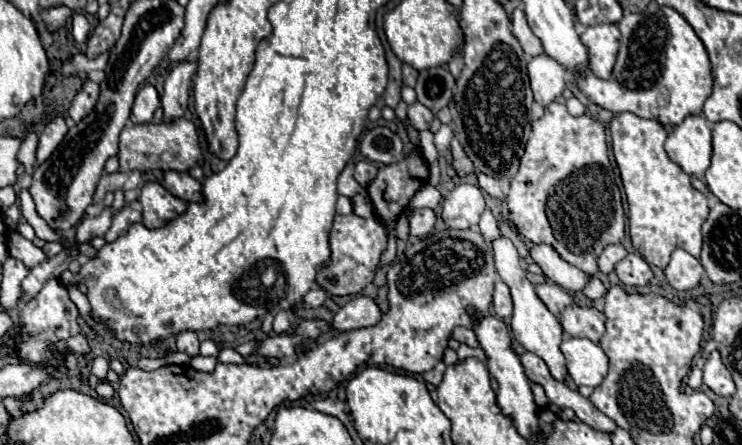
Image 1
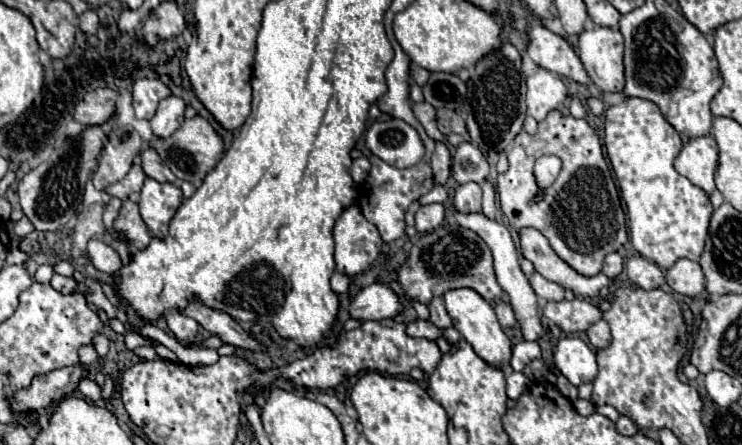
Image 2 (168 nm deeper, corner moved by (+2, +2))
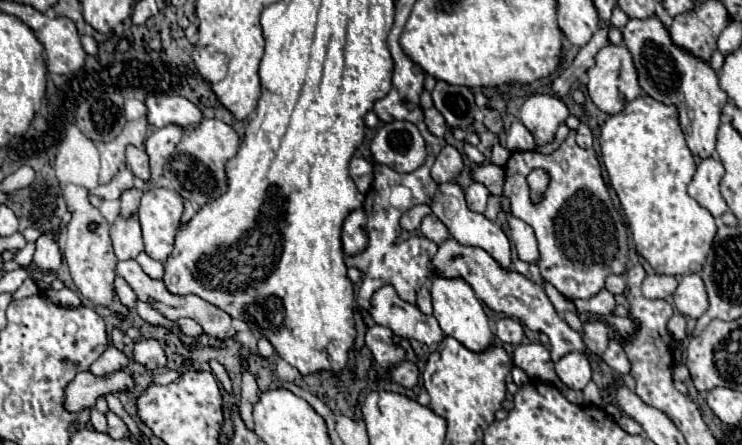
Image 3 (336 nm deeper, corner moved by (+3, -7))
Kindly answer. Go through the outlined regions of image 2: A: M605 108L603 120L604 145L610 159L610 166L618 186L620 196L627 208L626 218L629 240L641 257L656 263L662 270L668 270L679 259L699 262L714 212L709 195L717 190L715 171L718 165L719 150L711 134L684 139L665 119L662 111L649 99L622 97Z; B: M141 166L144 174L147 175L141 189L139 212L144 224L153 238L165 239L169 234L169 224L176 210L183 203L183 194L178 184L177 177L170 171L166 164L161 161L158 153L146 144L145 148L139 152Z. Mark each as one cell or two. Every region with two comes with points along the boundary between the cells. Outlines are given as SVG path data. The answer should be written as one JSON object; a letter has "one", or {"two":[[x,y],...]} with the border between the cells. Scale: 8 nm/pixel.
{"A":{"two":[[685,139],[675,157],[673,165],[708,196]]},"B":{"two":[[147,178],[153,178],[160,182],[177,183]]}}

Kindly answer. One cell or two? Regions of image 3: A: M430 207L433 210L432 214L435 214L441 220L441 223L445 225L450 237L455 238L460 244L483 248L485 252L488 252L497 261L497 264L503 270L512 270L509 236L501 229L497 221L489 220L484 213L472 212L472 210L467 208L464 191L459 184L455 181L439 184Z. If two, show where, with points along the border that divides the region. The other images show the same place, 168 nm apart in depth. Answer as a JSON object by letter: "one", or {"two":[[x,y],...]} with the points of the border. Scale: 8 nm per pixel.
{"A":"one"}

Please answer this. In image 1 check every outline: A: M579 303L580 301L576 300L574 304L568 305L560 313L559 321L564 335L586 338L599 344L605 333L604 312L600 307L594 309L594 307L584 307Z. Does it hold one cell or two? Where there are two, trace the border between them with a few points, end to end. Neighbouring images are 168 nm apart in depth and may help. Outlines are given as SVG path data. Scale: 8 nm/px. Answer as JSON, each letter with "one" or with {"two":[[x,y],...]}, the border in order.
{"A":"one"}

